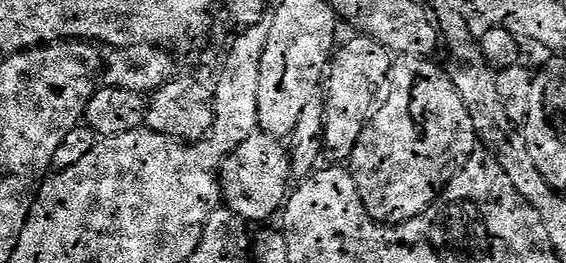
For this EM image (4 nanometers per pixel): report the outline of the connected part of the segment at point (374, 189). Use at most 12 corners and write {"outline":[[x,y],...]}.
{"outline":[[425,56],[394,61],[348,169],[369,215],[424,212],[479,146]]}

